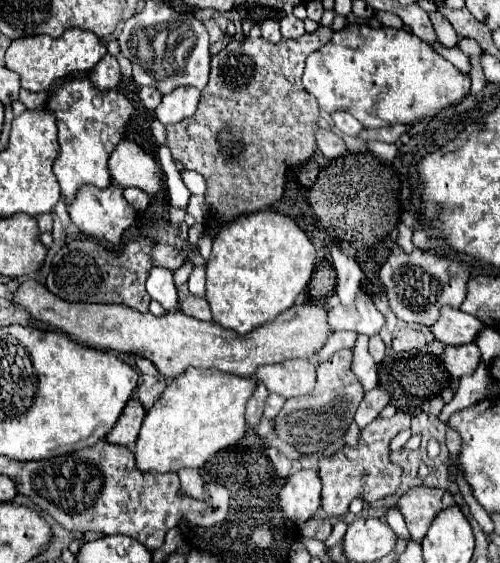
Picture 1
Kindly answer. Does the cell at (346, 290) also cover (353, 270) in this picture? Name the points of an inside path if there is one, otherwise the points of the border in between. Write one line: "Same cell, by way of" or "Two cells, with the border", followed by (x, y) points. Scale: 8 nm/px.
Same cell, by way of (347, 289)

